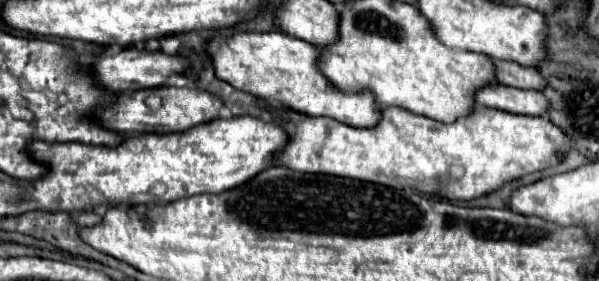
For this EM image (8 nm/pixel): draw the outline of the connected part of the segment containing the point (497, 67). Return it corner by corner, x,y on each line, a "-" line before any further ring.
492,59
494,63
494,75
496,81
502,85
510,87
520,87
520,89
542,89
546,81
538,75
534,67
522,67
516,61
502,61
502,59

